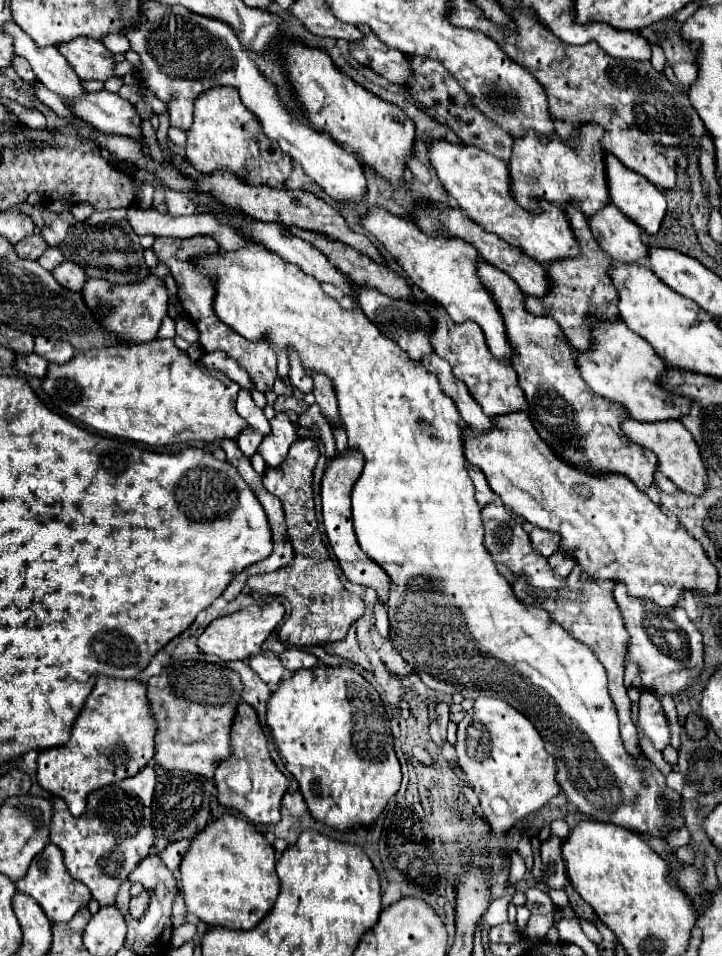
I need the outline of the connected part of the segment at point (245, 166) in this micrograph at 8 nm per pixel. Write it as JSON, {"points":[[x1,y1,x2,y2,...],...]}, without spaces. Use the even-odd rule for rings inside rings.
{"points":[[215,86,213,90,201,92,195,100,193,126,187,132,187,160,199,172,213,172,229,168,251,186,283,188,283,182,291,174,291,158,283,154,277,142,265,138,261,122,245,110,237,90,231,86]]}

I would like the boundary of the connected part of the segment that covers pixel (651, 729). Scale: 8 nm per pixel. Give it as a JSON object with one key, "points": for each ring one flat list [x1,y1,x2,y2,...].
{"points":[[641,692,637,728,651,740,657,750,663,750,669,744,669,726,661,702,651,692]]}

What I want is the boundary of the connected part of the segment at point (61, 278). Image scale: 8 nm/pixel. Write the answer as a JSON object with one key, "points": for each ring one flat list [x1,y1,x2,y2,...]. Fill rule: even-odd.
{"points":[[63,262,63,264,59,264,57,266,57,270,53,270,53,276,55,276,55,280,61,284,61,286,65,286,65,288,69,288,69,290,73,290,73,292,79,292,81,288,83,288,83,284,87,282,87,274,85,274,85,270,81,270,81,266,77,266,77,264,73,264,73,262]]}

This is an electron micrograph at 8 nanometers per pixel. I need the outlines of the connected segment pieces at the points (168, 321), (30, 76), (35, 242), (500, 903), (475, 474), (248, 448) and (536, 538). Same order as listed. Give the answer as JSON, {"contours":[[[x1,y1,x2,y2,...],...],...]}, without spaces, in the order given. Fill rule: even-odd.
{"contours":[[[167,316,167,318,161,322,161,328,159,328,159,332,157,332,155,338,157,338,157,340,161,340,161,338,175,338,175,320]],[[13,58,13,64,11,64,13,68,15,68,15,72,23,78,23,80,27,80,27,82,35,82,37,78,35,78,35,74,33,74,33,70,31,70,31,66,25,62,25,58]],[[29,236,29,238,25,238,23,242,19,242,19,244,15,246,15,252,17,252,21,258,25,258,25,260,39,260,41,254,43,254,47,248,49,248,49,246,47,246,47,242,45,242,41,236]],[[507,888,507,892,503,894,503,898,493,900,491,906,489,906,489,910,487,910,487,914,483,918,483,922,491,927,503,924,507,920,507,906,509,906,513,894,515,894,515,890]],[[469,466,467,470,469,470,469,478,471,478,473,484,475,484,475,500,477,500,477,504,479,504,479,506,487,506,489,502,493,502,493,500,495,500,495,492,493,492,491,486,487,484,487,478,485,478,485,474,481,472,481,468]],[[247,428,247,430,243,430,243,432,241,432,241,436,237,438,237,444,239,444,241,452,243,452,245,456,249,456,249,458,251,458,253,454,257,454,261,440,263,440,263,436,261,436,257,430]],[[533,528,529,532,529,536,531,536,533,550,537,550,545,558,549,558,559,548,559,536,557,534,551,534,551,532,541,530,541,528]]]}

